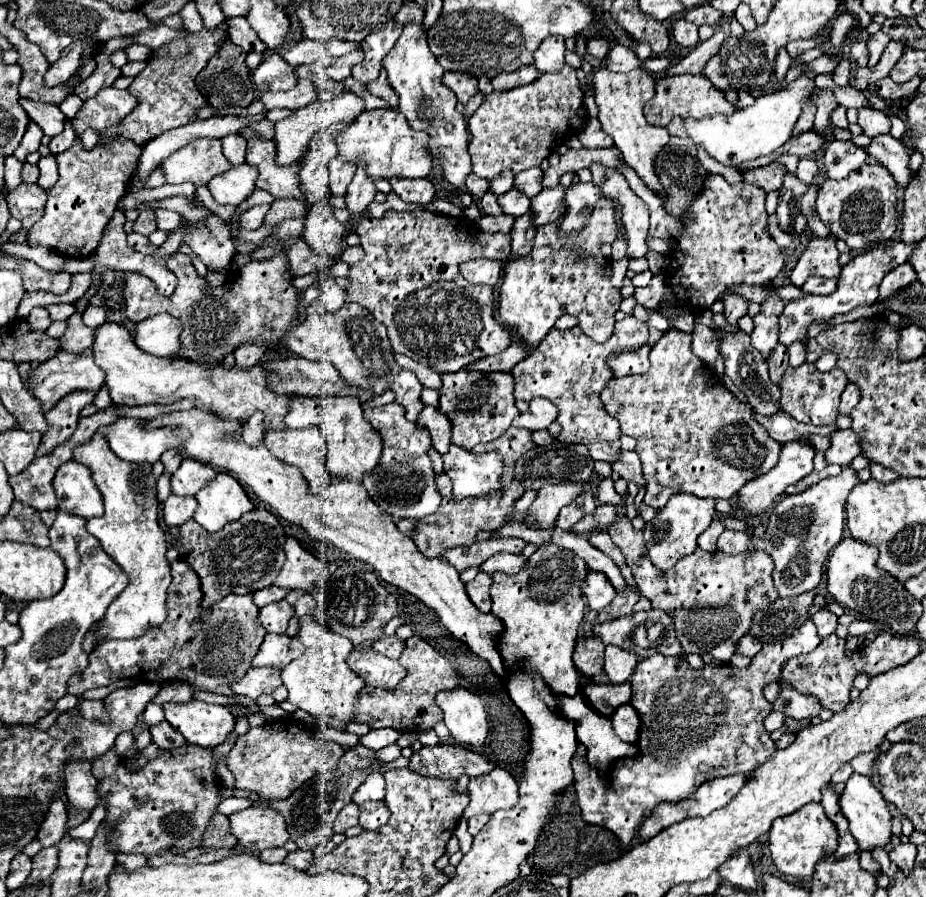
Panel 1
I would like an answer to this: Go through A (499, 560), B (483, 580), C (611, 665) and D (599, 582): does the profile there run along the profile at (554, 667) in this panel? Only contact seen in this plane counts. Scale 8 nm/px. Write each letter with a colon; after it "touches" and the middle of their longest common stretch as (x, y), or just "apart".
A: touches (508, 573)
B: touches (489, 593)
C: apart
D: touches (582, 590)

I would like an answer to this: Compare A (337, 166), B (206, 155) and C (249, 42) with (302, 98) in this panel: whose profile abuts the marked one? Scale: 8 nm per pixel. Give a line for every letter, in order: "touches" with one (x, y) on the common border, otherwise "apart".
A: apart
B: apart
C: apart

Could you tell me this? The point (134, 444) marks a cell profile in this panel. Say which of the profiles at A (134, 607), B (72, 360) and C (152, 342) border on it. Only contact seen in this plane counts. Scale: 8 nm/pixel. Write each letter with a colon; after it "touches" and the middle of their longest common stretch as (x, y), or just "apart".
A: touches (117, 455)
B: apart
C: apart

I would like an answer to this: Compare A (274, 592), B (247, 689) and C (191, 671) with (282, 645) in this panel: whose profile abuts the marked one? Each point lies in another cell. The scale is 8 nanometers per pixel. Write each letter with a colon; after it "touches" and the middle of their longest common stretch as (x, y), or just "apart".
A: apart
B: touches (267, 667)
C: touches (257, 650)

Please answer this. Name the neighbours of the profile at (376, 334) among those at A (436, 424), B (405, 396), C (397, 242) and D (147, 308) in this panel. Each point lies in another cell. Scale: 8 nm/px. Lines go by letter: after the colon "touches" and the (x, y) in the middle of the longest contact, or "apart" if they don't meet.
A: apart
B: touches (393, 376)
C: touches (375, 319)
D: touches (287, 330)

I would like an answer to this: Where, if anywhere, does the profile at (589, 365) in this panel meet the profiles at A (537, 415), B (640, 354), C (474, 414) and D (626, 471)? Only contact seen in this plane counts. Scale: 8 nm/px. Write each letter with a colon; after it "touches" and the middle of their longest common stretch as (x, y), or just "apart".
A: touches (549, 401)
B: touches (620, 351)
C: touches (513, 386)
D: touches (617, 456)

